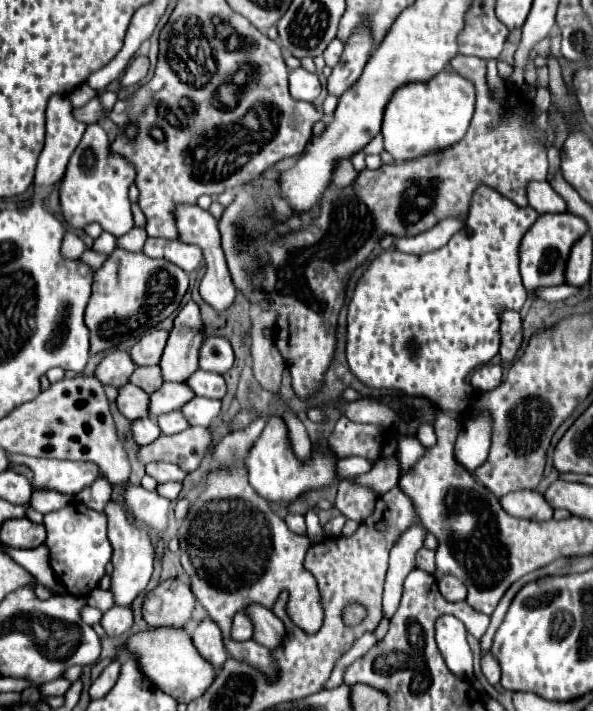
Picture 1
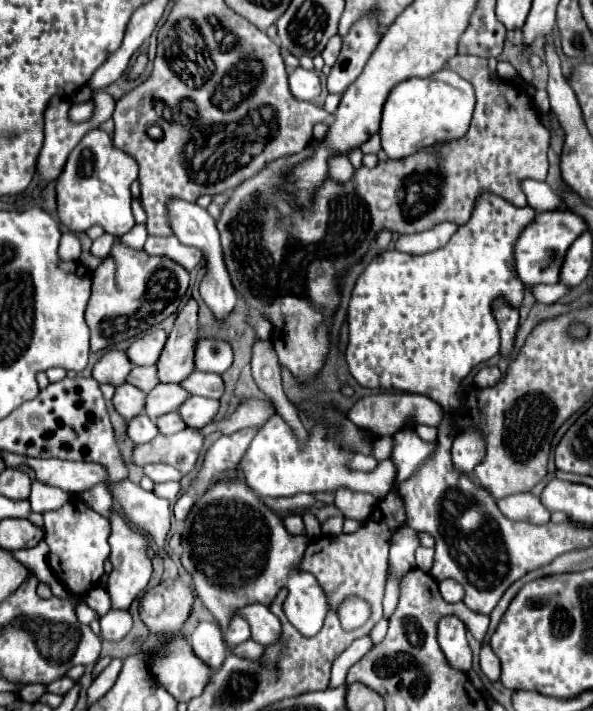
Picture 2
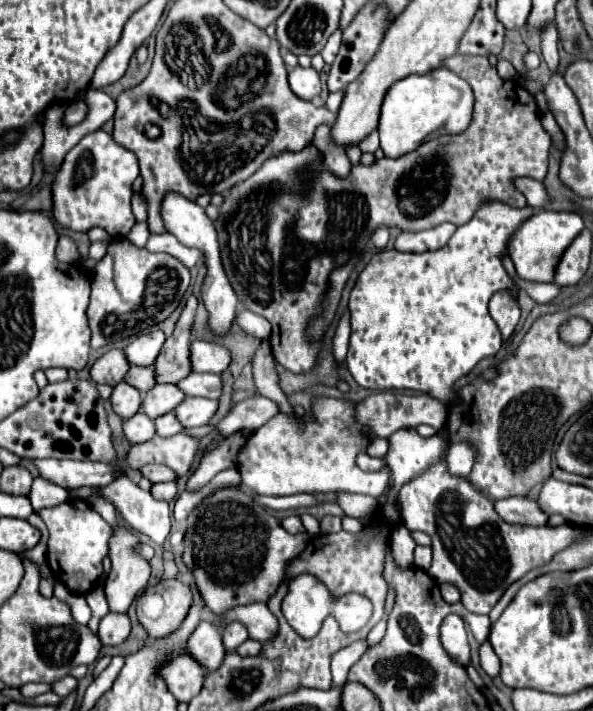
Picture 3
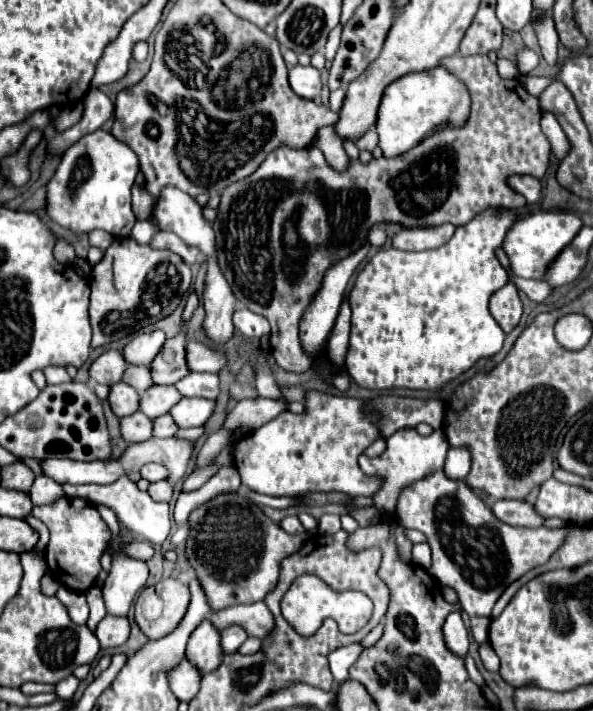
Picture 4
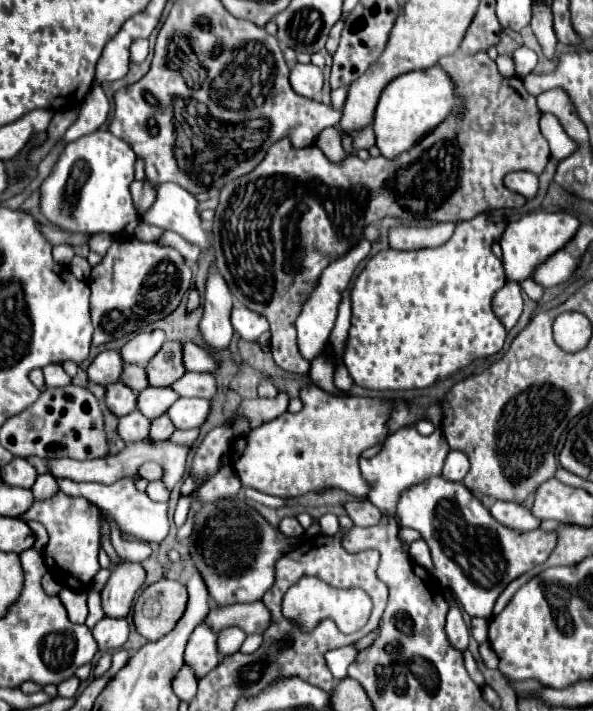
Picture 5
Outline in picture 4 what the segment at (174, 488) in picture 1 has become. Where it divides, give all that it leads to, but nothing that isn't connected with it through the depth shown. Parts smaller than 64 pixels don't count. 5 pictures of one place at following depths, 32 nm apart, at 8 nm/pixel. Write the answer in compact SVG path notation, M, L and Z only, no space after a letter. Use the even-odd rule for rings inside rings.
M154 482L154 484L150 484L148 492L150 492L150 496L152 496L154 500L170 502L170 498L172 498L172 494L174 494L174 486L168 484L168 482Z

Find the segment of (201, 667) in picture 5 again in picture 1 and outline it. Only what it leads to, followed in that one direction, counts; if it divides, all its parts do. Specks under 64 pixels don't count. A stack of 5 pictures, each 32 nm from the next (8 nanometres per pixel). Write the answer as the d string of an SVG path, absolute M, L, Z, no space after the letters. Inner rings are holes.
M210 618L198 622L198 626L192 630L192 640L194 640L194 646L200 650L200 654L216 668L220 668L226 662L228 652L222 642L222 632L218 624L212 622Z

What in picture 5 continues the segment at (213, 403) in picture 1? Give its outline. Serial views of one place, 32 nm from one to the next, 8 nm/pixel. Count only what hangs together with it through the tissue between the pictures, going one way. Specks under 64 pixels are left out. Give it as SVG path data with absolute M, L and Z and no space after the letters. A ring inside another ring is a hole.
M180 398L180 400L176 400L176 404L170 406L168 416L180 430L198 428L208 418L210 406L212 406L212 402L204 400L204 398Z

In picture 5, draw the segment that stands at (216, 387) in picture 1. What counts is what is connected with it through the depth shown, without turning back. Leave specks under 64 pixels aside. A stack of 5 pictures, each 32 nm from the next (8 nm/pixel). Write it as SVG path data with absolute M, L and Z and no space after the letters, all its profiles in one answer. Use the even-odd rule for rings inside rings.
M186 372L180 380L172 384L172 388L180 396L196 396L196 398L212 398L218 390L214 374L196 374L196 372Z

